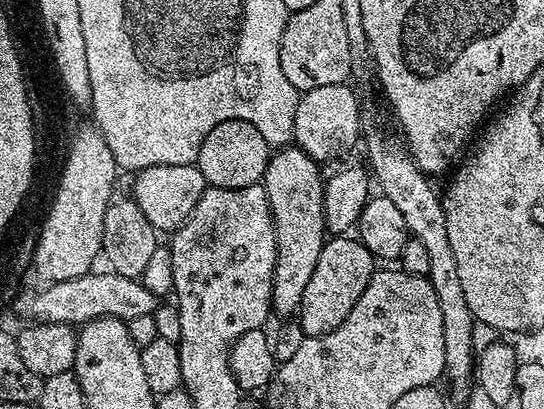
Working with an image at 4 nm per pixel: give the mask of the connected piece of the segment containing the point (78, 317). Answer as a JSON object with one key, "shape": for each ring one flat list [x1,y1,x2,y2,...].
{"shape":[[89,272,69,282,58,282,46,287,44,292,33,293,32,300,24,302,24,309,28,315,35,314,35,318,42,322,51,319,68,318,73,324,83,324,93,318,123,318,146,316,155,312,158,305,157,295,144,287,143,281,127,278,121,274,105,272,96,274]]}

